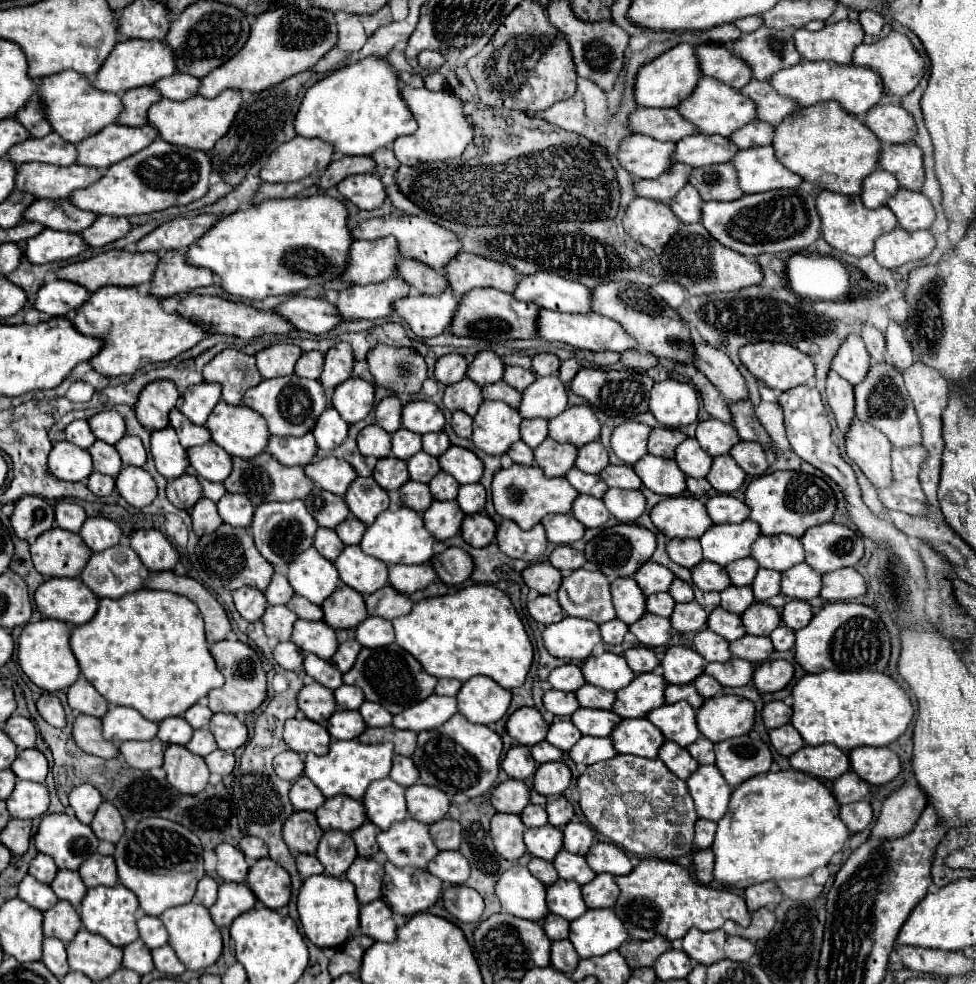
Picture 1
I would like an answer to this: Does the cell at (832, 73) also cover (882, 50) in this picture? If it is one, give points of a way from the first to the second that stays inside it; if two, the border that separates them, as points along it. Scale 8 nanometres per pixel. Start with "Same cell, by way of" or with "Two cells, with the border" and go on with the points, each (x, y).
Two cells, with the border (852, 63), (859, 67), (868, 67), (876, 70), (882, 77), (882, 82), (884, 82), (886, 96)

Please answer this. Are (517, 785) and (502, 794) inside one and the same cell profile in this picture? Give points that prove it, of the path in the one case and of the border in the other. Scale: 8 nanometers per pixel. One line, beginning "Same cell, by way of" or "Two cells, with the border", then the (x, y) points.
Same cell, by way of (508, 787)

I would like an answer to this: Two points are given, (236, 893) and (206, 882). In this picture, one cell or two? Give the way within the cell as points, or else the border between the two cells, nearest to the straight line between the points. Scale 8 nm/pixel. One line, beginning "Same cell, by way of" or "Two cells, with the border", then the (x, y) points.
Two cells, with the border (209, 909), (216, 903), (219, 885)

